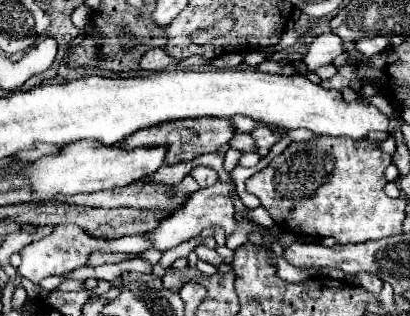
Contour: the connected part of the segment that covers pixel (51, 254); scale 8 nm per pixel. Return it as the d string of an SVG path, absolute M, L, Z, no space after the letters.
M56 225L54 231L40 239L34 241L30 245L26 245L20 255L22 255L22 265L18 267L18 273L24 275L26 279L30 279L32 283L40 283L44 277L50 275L68 275L74 269L82 267L88 263L88 257L92 253L142 253L148 249L148 243L144 239L144 235L136 235L136 237L120 237L120 239L112 239L112 241L102 241L98 237L90 236L86 231L80 229L78 225Z

